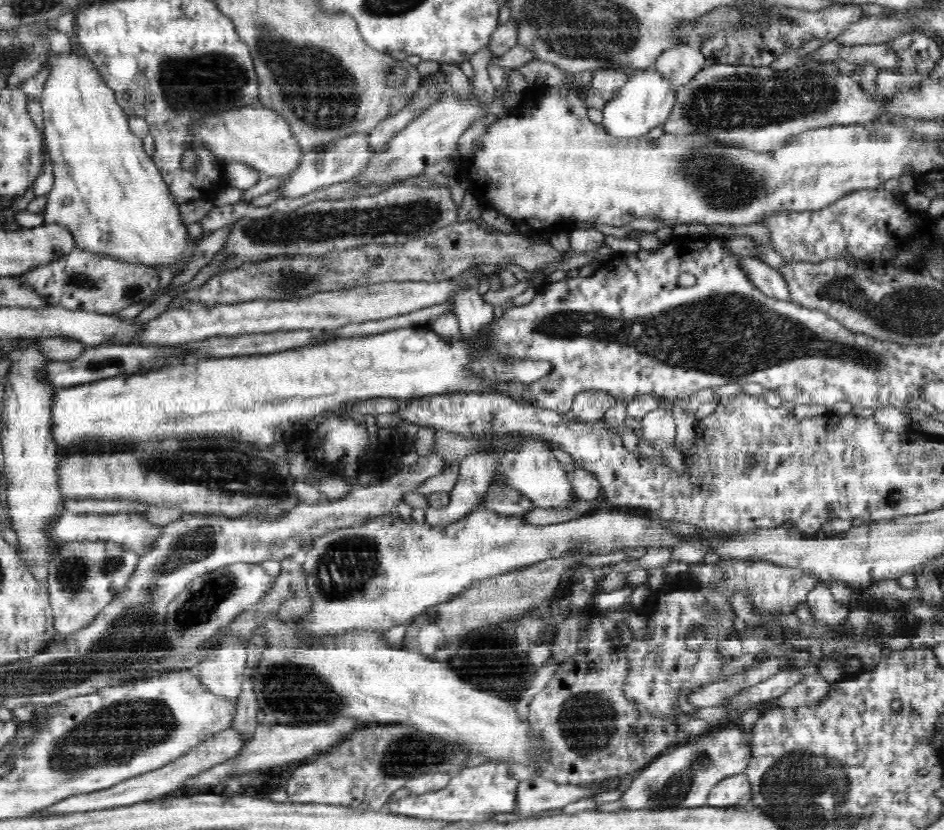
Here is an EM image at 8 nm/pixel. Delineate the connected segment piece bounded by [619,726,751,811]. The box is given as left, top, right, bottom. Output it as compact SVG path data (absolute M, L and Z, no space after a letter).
M719 727L718 731L702 736L690 744L670 746L650 761L633 777L620 800L626 810L664 810L694 808L707 804L710 791L725 778L744 773L751 760L750 738L740 728Z

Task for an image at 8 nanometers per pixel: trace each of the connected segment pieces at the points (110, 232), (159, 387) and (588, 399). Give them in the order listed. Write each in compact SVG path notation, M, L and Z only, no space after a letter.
M76 52L70 54L60 54L60 56L50 56L50 76L46 78L44 91L41 96L41 105L44 111L44 137L48 144L48 155L52 162L53 174L55 181L51 191L47 194L47 208L44 213L44 224L62 224L69 228L72 233L76 246L82 250L93 253L113 256L114 259L129 261L134 264L153 265L154 268L166 265L178 265L178 270L174 276L180 273L183 267L190 261L193 256L194 247L198 240L189 240L187 238L186 227L181 222L178 211L179 206L175 204L174 197L171 195L167 184L164 182L160 171L154 164L153 157L148 156L143 148L143 142L140 142L138 136L134 136L128 126L128 115L124 114L121 106L116 102L116 94L112 88L105 84L93 60L88 60L86 56L78 56Z
M407 327L375 335L338 338L324 344L266 355L212 358L196 364L163 368L158 372L115 376L60 387L51 398L51 434L62 448L82 442L180 442L194 435L200 438L222 435L268 448L274 442L282 442L282 432L296 428L298 422L304 424L321 412L339 410L342 402L348 400L376 397L407 400L446 393L478 394L483 383L478 378L472 378L471 371L467 370L467 362L471 358L467 343L462 338L446 341L429 327Z
M602 391L581 392L573 400L570 411L576 420L582 420L584 423L594 423L603 420L606 410L612 408L616 404L616 400L617 397Z

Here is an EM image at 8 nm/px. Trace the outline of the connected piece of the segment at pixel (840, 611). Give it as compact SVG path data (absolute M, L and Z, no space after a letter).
M817 585L807 597L813 619L831 627L844 625L850 614L846 604L834 601L828 585Z

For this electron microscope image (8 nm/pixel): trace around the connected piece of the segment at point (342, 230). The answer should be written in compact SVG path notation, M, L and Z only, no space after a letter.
M397 184L392 186L392 188L388 188L384 191L376 193L372 196L363 196L363 197L354 197L354 200L316 200L302 206L302 208L298 208L298 210L292 210L292 212L274 212L268 218L256 218L253 220L252 218L246 216L236 222L233 226L232 231L230 232L226 243L226 250L230 252L230 254L236 254L238 259L242 260L242 262L254 262L257 261L265 261L266 259L271 259L272 257L279 257L280 255L296 255L296 254L310 254L312 256L320 256L320 254L326 254L328 252L344 252L353 247L362 247L368 244L381 244L381 245L391 245L391 244L403 244L404 242L413 242L417 238L428 236L428 234L432 234L440 228L444 228L445 226L456 224L457 220L457 212L459 211L458 206L454 204L454 200L450 195L449 187L420 187L420 186L407 186L404 184Z

